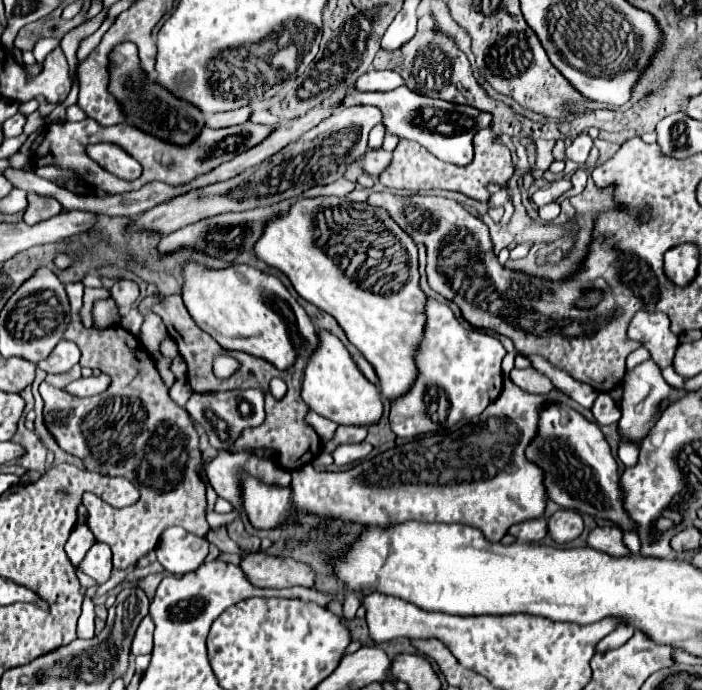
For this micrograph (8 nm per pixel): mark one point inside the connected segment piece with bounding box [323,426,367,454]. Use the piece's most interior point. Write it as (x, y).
(344, 434)

